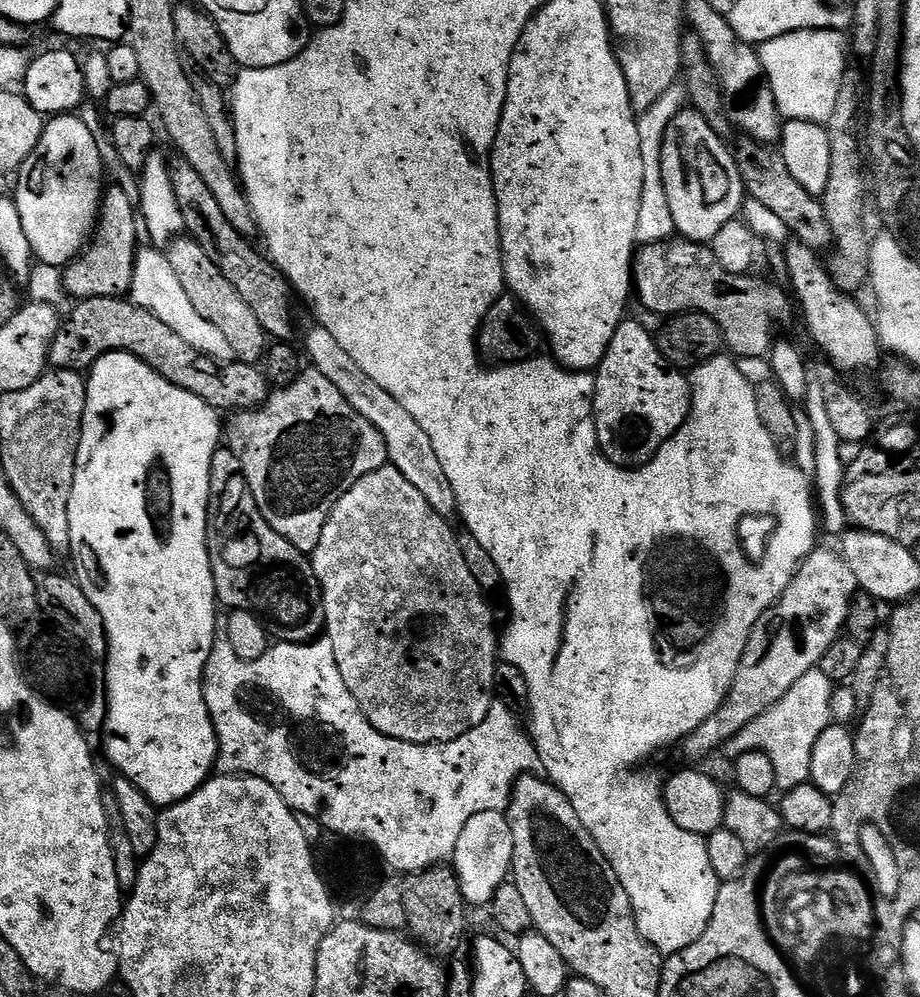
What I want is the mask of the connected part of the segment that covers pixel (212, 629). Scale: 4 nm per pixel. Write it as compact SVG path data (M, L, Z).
M107 352L102 358L98 358L98 362L87 373L86 383L88 393L86 394L86 410L84 417L80 423L80 445L78 446L78 454L76 455L76 469L74 470L74 486L70 494L70 546L68 552L72 556L72 564L76 567L74 571L74 579L76 583L82 586L82 590L86 594L86 598L90 598L90 602L94 602L94 610L98 610L98 614L102 614L102 622L104 629L108 635L108 655L106 657L107 672L105 674L105 682L107 684L107 701L108 710L105 714L105 722L102 729L102 737L104 736L104 752L108 755L108 760L117 769L119 775L124 776L130 782L134 782L134 786L138 786L138 790L142 790L142 794L146 794L146 798L150 798L150 802L155 804L157 809L163 810L169 808L172 804L182 802L190 794L197 792L203 784L213 775L216 767L216 731L212 726L212 720L209 718L206 710L204 698L204 666L208 661L209 654L212 652L212 643L218 635L218 620L216 624L216 608L218 609L218 601L216 599L216 587L213 584L212 567L210 566L210 558L208 557L208 522L210 519L210 505L214 500L214 493L210 490L210 462L214 458L216 449L222 440L222 419L221 413L215 408L211 408L206 401L198 398L198 394L190 394L190 390L182 390L178 386L174 386L174 382L166 382L166 378L162 378L162 374L158 374L150 366L146 366L146 362L142 362L134 354L129 352Z

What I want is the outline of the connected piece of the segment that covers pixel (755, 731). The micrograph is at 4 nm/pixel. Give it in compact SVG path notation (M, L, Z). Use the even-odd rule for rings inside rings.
M819 667L811 668L782 699L766 714L754 718L750 726L738 730L734 738L725 744L722 752L729 758L735 758L747 752L761 752L774 762L774 778L777 789L787 790L794 786L802 786L810 780L810 754L814 754L814 742L833 723L831 716L831 696L834 689L834 681L826 678L826 674L820 672Z

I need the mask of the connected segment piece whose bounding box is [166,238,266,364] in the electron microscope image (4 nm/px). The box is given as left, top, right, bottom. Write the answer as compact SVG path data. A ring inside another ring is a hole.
M177 238L168 245L166 255L191 305L211 325L218 326L219 333L230 342L235 359L241 364L256 364L264 355L266 334L258 323L258 317L252 313L250 306L246 306L238 290L234 290L234 286L226 282L222 270L218 270L218 266L206 258L206 250L202 250L196 240Z

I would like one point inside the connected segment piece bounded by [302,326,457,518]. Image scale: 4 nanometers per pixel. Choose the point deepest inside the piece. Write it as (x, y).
(409, 448)

